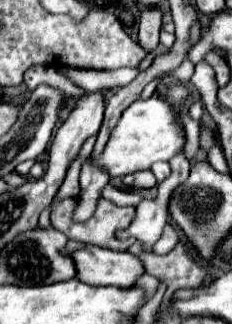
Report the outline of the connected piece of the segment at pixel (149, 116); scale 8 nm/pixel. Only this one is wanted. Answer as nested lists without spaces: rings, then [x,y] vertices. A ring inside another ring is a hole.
[[[153,94],[147,100],[133,102],[123,112],[119,124],[111,132],[111,138],[101,158],[97,158],[95,164],[105,168],[111,178],[133,174],[139,170],[149,170],[155,162],[169,162],[185,148],[185,142],[187,142],[185,130],[177,124],[173,108],[159,94]]]

